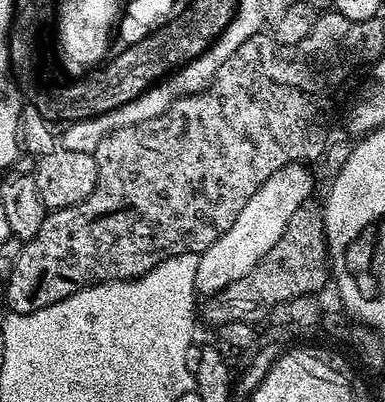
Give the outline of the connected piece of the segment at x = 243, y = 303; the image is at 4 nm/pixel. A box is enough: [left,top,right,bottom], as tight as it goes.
[205,203,331,326]

